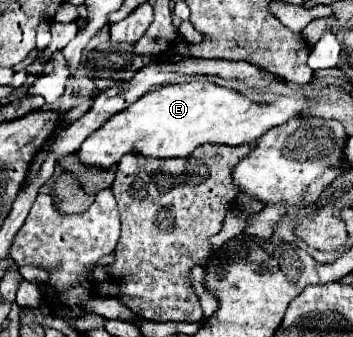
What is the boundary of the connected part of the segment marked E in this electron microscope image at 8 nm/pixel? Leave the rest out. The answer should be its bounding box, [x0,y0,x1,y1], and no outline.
[77,81,315,169]

